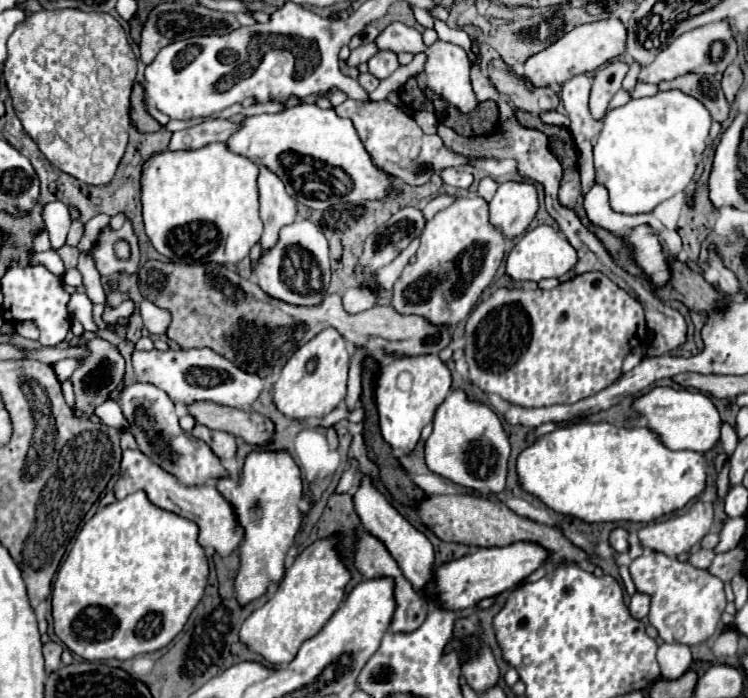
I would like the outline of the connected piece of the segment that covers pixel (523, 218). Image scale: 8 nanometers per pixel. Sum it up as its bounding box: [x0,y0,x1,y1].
[489,183,537,241]

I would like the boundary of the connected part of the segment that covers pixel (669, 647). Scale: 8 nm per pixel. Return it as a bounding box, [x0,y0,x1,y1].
[657,643,691,679]

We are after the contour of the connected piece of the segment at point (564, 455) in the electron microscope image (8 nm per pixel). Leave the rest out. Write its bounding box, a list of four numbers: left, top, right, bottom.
[517,423,707,523]

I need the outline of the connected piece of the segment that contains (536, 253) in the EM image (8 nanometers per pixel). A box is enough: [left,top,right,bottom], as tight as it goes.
[507,225,577,281]

